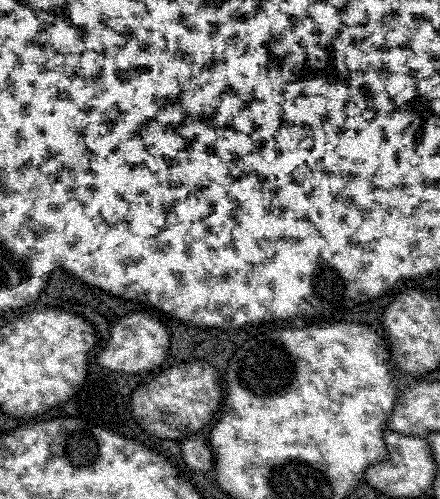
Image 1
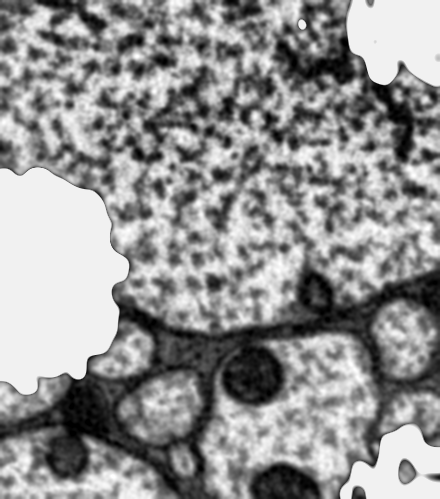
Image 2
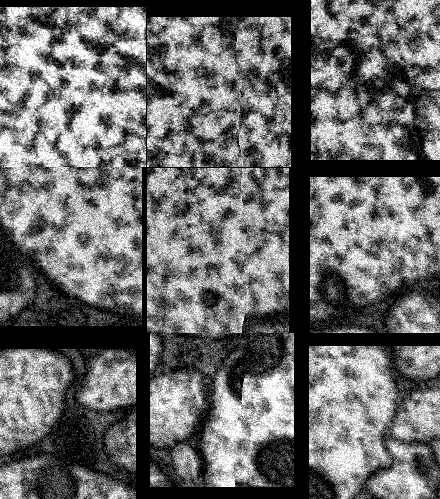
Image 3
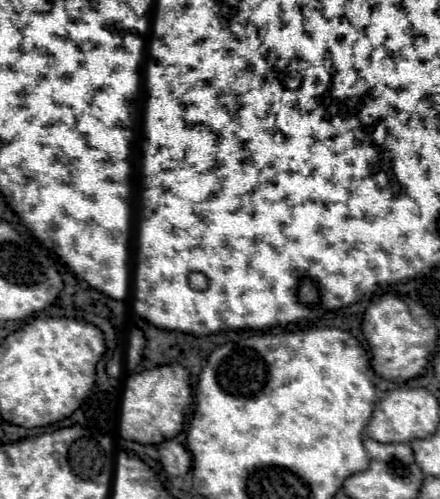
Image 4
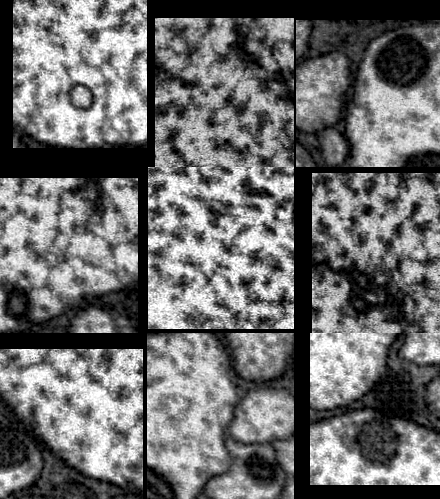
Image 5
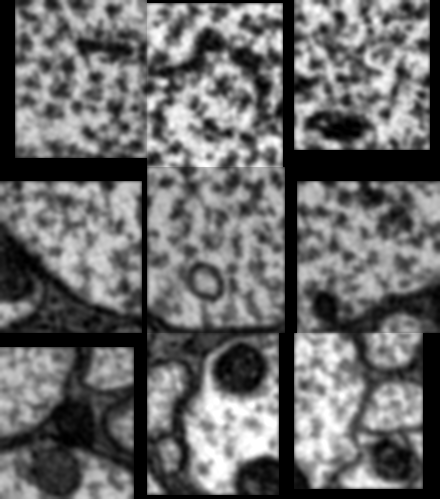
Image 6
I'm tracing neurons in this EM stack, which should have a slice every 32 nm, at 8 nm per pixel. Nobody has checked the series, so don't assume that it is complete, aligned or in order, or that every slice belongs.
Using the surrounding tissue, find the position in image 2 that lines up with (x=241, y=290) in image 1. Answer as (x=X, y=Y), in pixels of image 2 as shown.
(x=227, y=298)

